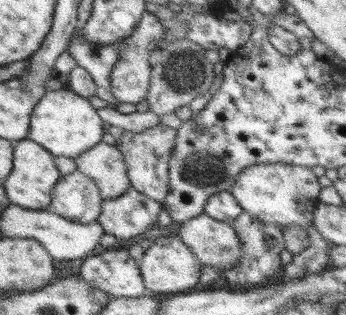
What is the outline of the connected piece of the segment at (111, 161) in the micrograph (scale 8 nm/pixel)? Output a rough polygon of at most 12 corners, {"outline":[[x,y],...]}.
{"outline":[[99,142],[79,154],[78,171],[103,200],[131,186],[123,154]]}

